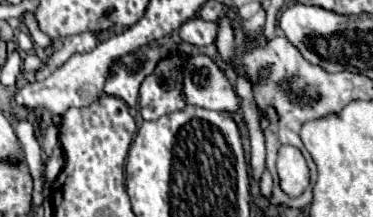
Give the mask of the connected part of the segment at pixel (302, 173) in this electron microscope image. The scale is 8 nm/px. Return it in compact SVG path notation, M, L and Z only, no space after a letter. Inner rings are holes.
M281 147L277 157L279 185L289 197L299 197L309 187L309 169L299 149Z

